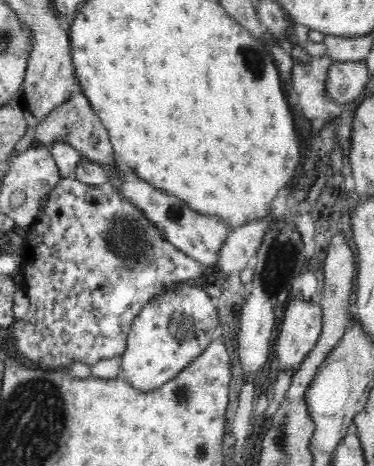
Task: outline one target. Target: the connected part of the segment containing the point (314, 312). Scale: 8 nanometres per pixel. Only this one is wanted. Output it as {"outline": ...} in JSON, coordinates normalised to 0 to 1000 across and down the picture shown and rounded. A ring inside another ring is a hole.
{"outline":[[[805,642],[770,648],[757,674],[762,689],[735,736],[735,758],[757,796],[794,796],[858,723],[861,663],[853,648],[848,655]]]}

